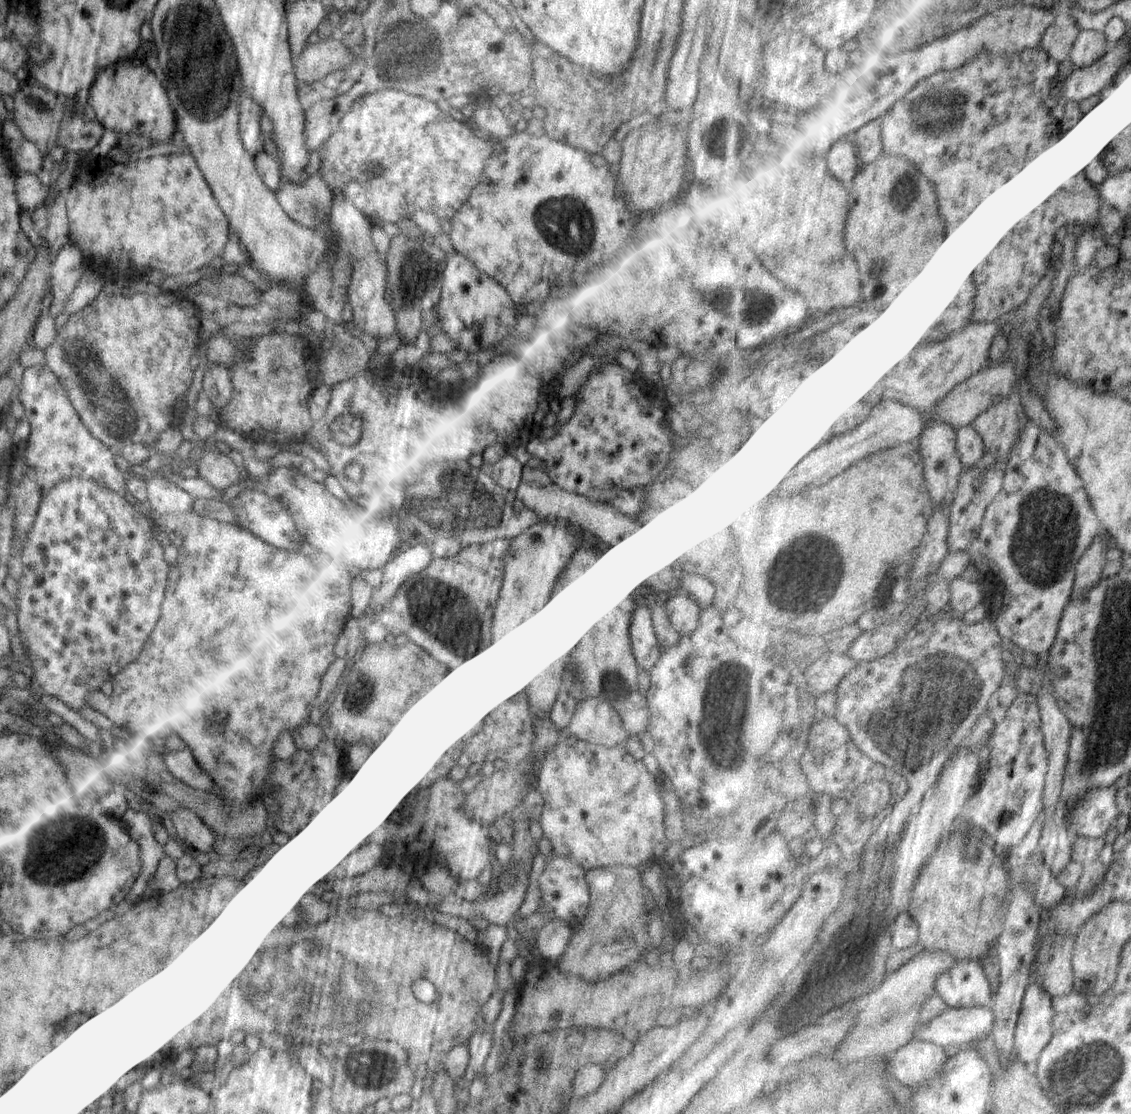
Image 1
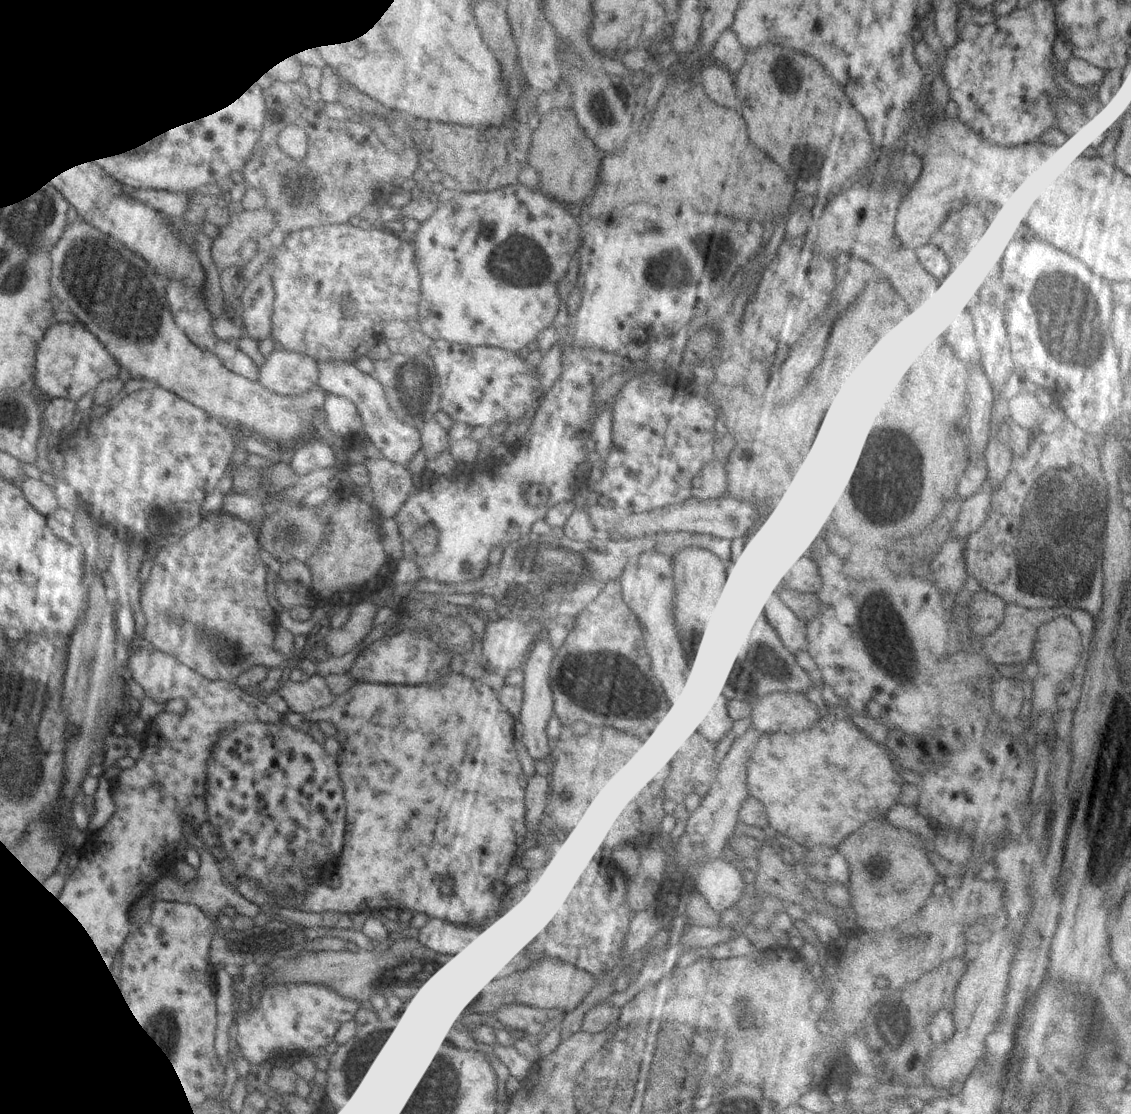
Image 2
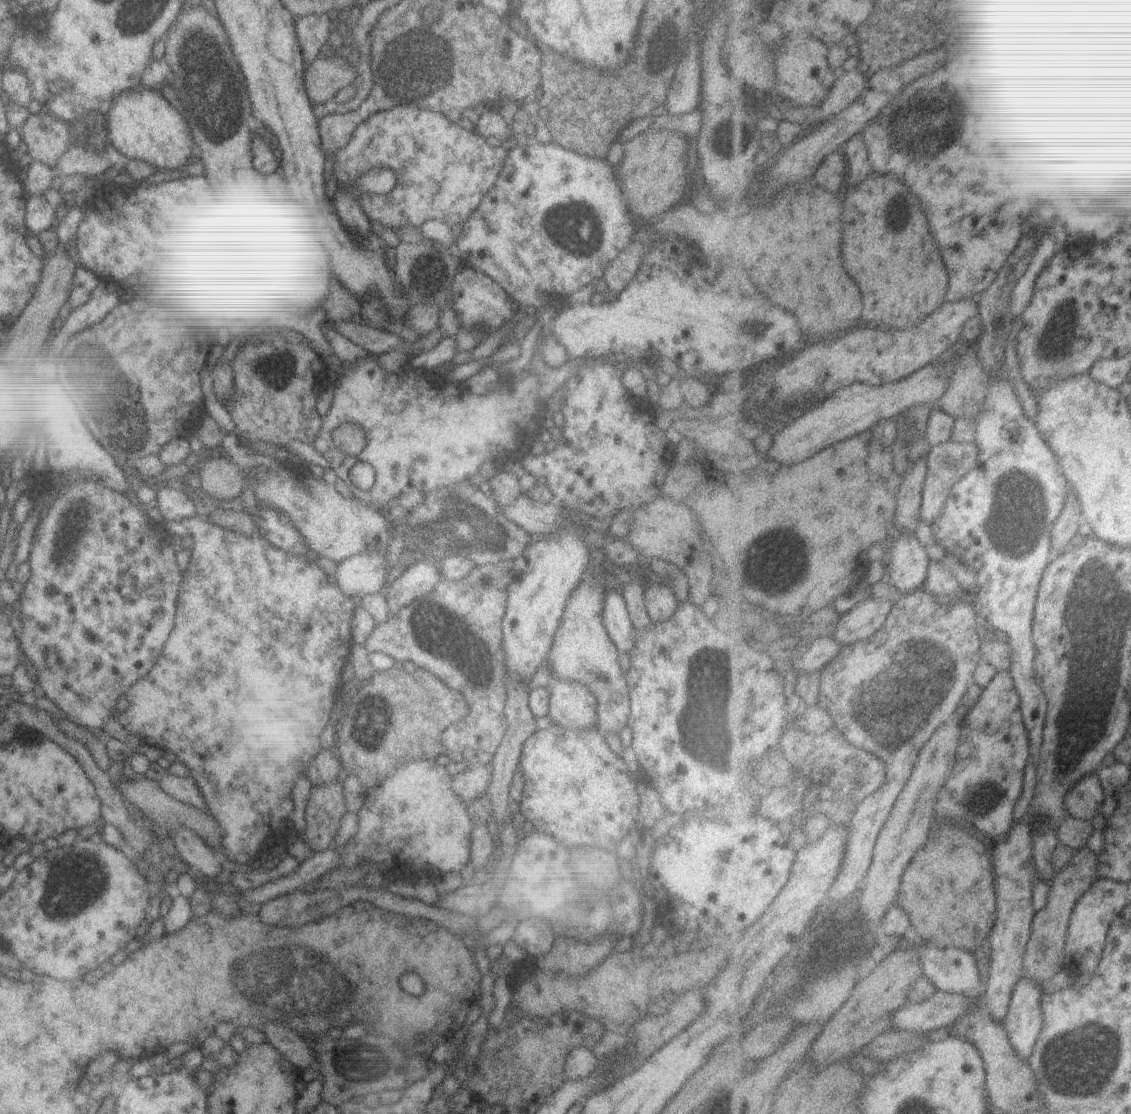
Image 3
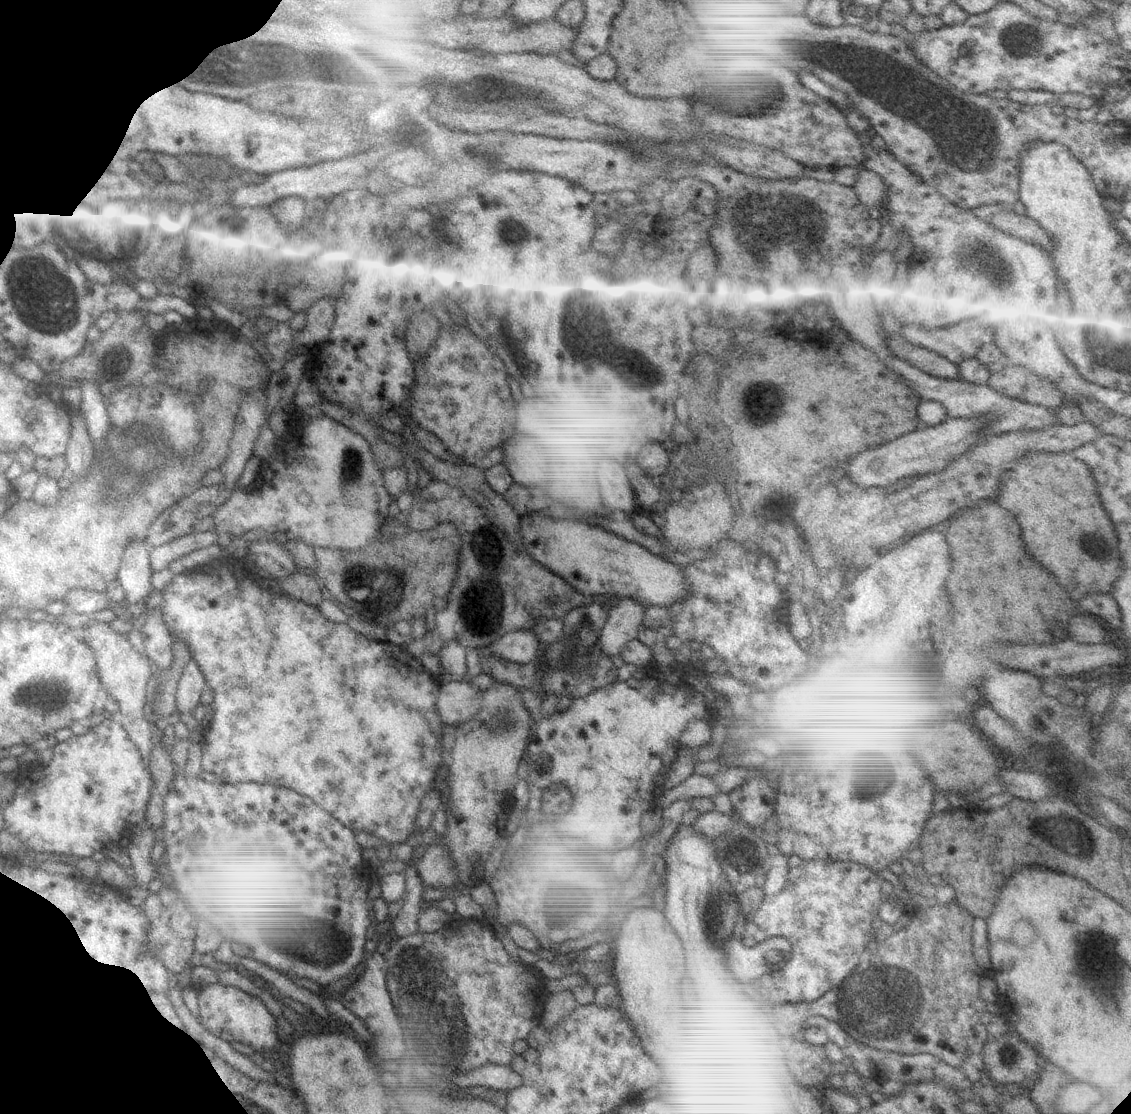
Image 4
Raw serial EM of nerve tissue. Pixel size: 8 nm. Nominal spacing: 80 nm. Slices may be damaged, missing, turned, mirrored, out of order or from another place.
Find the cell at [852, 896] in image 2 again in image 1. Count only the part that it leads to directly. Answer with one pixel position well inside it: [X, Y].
[614, 933]

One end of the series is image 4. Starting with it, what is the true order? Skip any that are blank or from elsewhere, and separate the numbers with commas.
4, 3, 1, 2

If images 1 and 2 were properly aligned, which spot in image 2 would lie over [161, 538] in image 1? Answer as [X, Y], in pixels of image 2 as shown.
[313, 731]

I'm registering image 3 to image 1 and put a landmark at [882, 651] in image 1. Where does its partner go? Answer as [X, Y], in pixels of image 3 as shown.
[861, 633]

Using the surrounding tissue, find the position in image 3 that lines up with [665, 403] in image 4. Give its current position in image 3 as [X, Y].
[707, 633]

